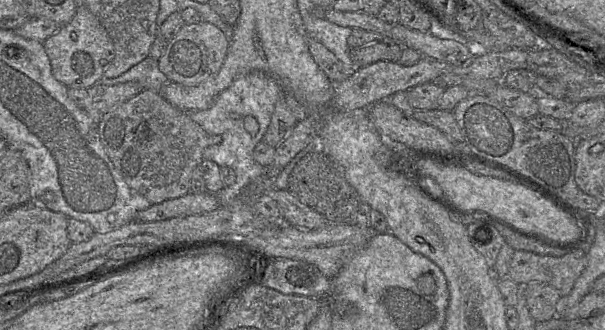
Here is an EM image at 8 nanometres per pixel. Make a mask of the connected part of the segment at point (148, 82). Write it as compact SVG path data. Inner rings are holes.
M148 56L121 75L111 78L102 76L97 83L114 85L125 82L137 82L143 89L159 93L160 89L170 81L166 75L160 71L157 60Z

